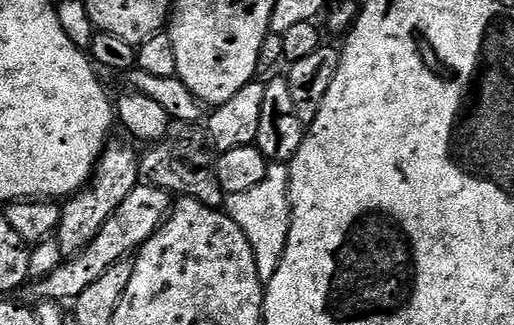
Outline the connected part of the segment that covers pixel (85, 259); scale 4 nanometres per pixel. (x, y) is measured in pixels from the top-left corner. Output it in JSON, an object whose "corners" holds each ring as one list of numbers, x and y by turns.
{"corners":[[147,184,136,186,134,192,130,192,130,196,122,200,122,204,118,204,114,216,106,220,98,236,94,236,92,243,82,253,71,255,61,262,58,268,54,268,50,276,35,283,37,292,45,294,52,302,64,302,67,298,68,301,75,300,82,292,86,292,86,288,90,288,90,284,94,284,94,280,98,280,98,276,102,276,102,272,106,272,106,268,135,255,136,251,146,244,146,240,154,236,156,229,168,219,173,205,173,195,168,191]]}

